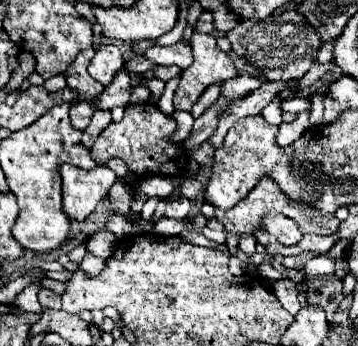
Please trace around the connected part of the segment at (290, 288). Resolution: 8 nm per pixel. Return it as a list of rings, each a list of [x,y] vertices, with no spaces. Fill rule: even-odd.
[[[277,280],[273,284],[273,292],[279,298],[279,302],[285,306],[285,310],[289,310],[293,316],[299,312],[301,304],[299,304],[299,290],[297,290],[295,282],[291,282],[291,280]]]

